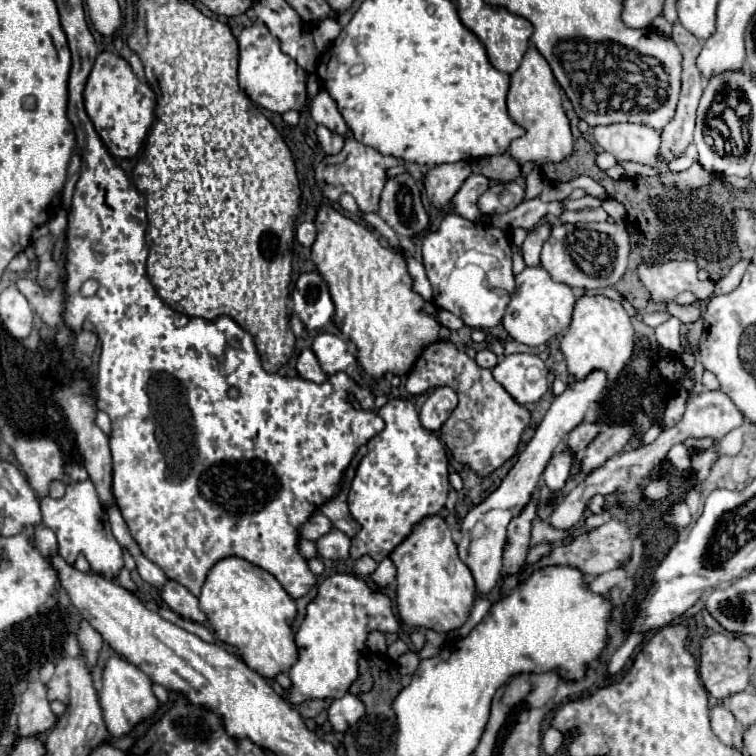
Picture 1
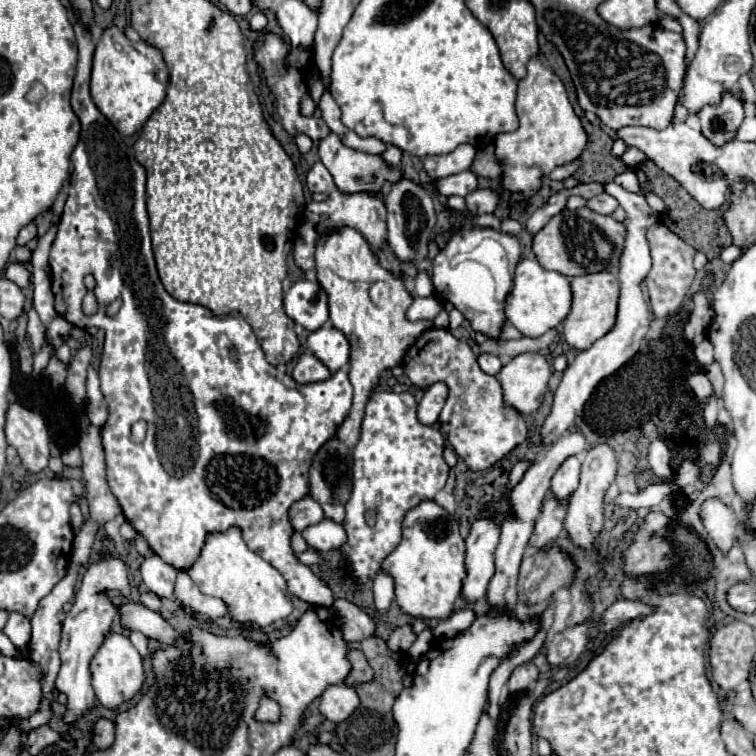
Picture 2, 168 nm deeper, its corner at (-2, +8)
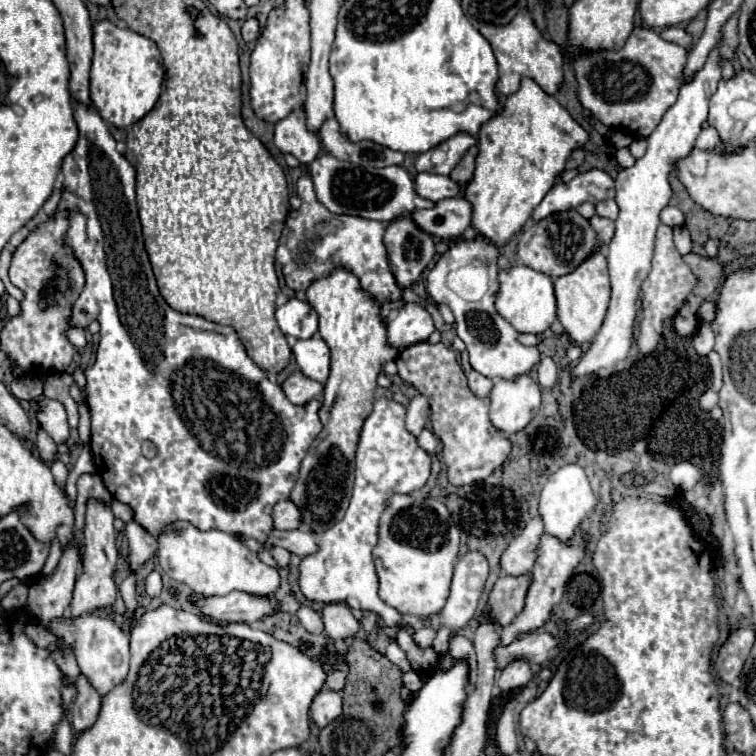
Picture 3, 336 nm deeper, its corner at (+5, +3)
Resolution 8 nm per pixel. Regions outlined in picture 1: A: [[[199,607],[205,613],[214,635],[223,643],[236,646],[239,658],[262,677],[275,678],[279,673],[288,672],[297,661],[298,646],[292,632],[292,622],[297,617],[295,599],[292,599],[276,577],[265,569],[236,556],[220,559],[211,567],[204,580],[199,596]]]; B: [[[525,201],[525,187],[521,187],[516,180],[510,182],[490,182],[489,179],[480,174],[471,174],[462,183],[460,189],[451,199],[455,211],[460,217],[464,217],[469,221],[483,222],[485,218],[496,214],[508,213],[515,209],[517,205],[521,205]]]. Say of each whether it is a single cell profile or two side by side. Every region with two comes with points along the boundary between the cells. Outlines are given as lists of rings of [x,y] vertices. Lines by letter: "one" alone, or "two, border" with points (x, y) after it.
A: one
B: two, border (491, 182), (476, 201), (477, 208), (484, 218)

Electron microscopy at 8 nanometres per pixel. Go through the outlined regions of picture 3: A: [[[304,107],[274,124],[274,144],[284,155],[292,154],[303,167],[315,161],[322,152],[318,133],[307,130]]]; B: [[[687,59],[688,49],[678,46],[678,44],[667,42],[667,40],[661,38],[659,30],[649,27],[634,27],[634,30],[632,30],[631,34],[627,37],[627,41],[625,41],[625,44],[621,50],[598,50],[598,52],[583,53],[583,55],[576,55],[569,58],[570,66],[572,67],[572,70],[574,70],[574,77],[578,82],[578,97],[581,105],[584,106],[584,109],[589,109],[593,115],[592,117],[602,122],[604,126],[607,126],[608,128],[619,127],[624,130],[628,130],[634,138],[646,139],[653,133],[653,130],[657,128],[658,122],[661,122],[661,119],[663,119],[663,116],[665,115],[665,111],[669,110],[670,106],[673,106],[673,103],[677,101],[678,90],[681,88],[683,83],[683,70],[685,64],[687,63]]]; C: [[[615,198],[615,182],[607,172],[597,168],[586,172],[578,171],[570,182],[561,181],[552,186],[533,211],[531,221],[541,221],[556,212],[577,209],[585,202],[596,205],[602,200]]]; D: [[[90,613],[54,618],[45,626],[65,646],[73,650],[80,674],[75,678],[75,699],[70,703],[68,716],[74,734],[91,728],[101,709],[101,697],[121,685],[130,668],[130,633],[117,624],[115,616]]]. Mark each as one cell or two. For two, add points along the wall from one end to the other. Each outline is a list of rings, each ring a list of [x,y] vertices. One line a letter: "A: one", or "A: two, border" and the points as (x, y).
A: one
B: one
C: one
D: two, border (80, 673), (91, 684), (101, 696)

